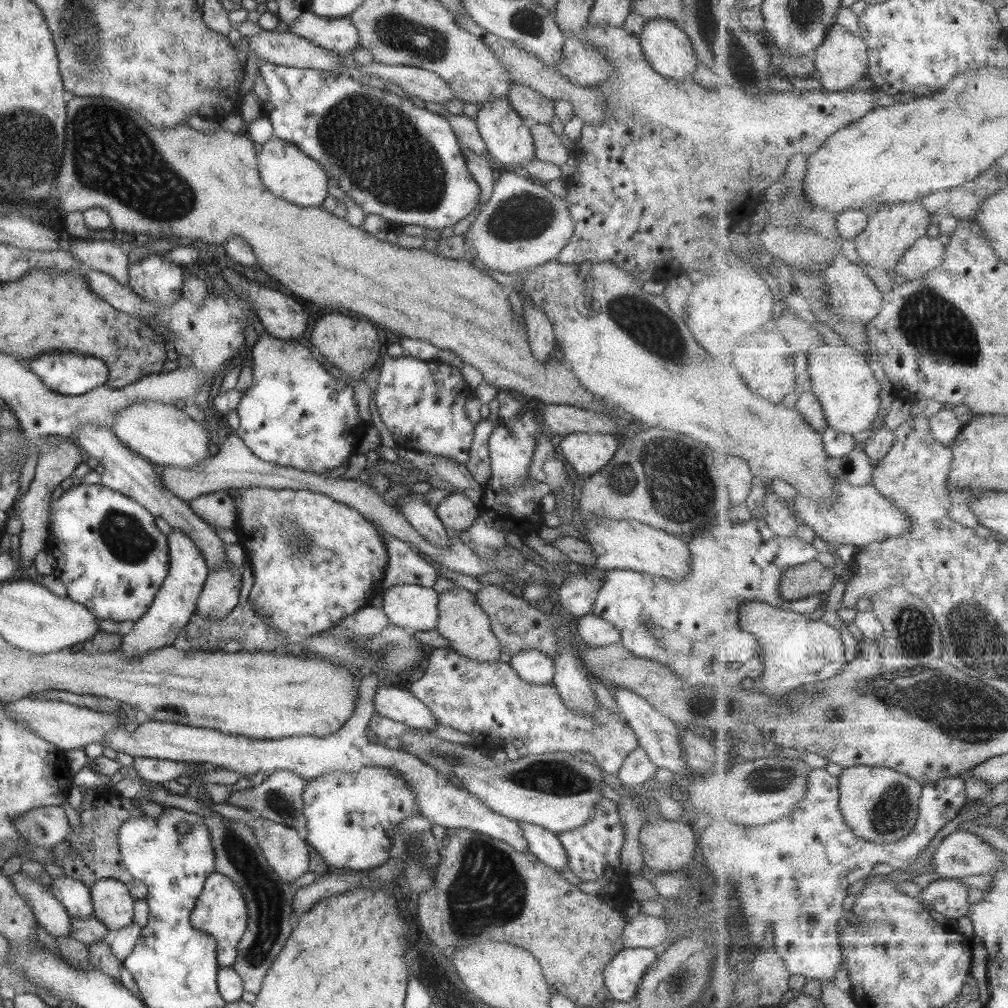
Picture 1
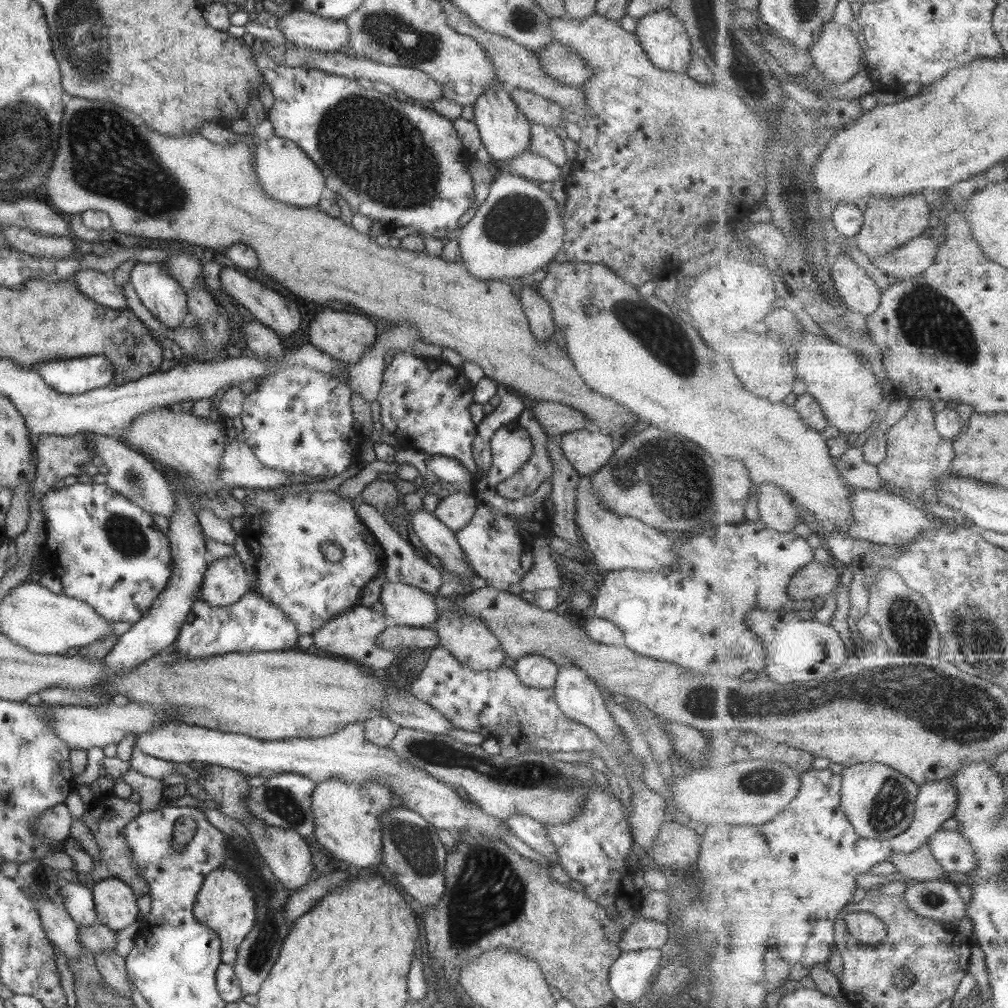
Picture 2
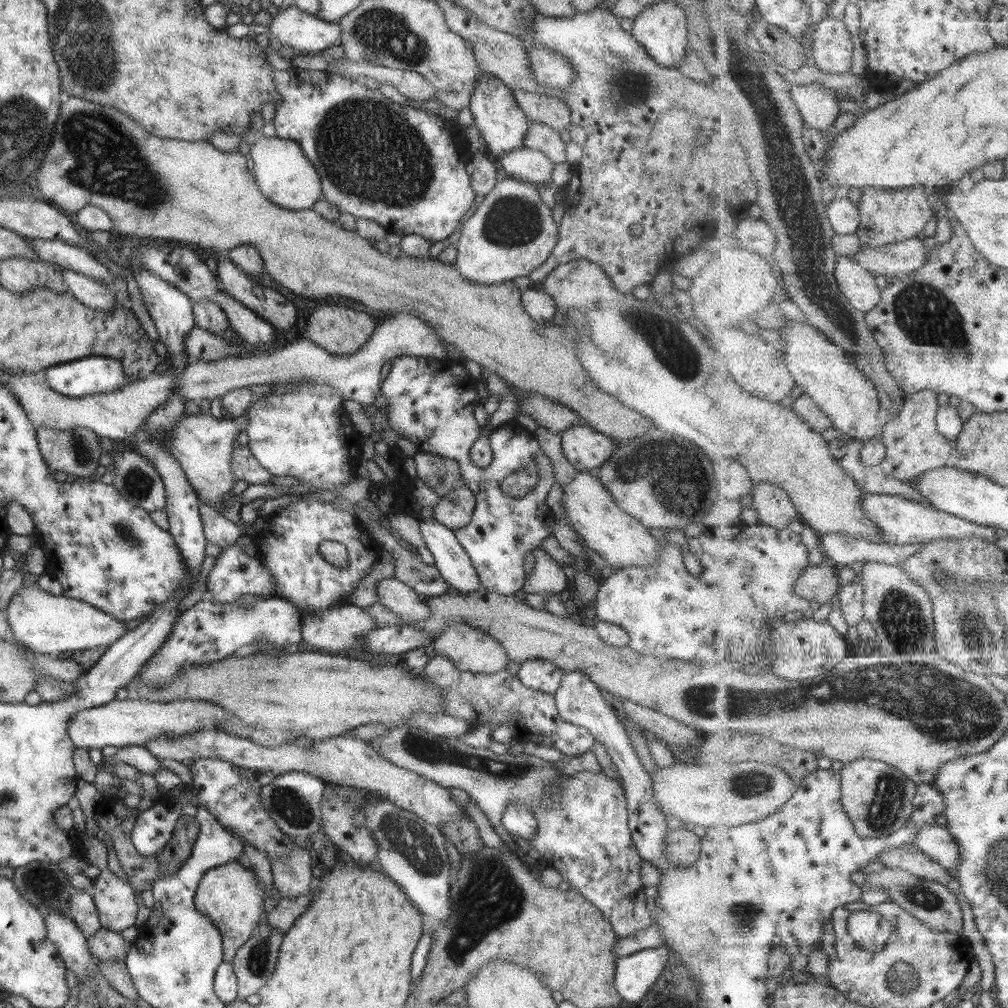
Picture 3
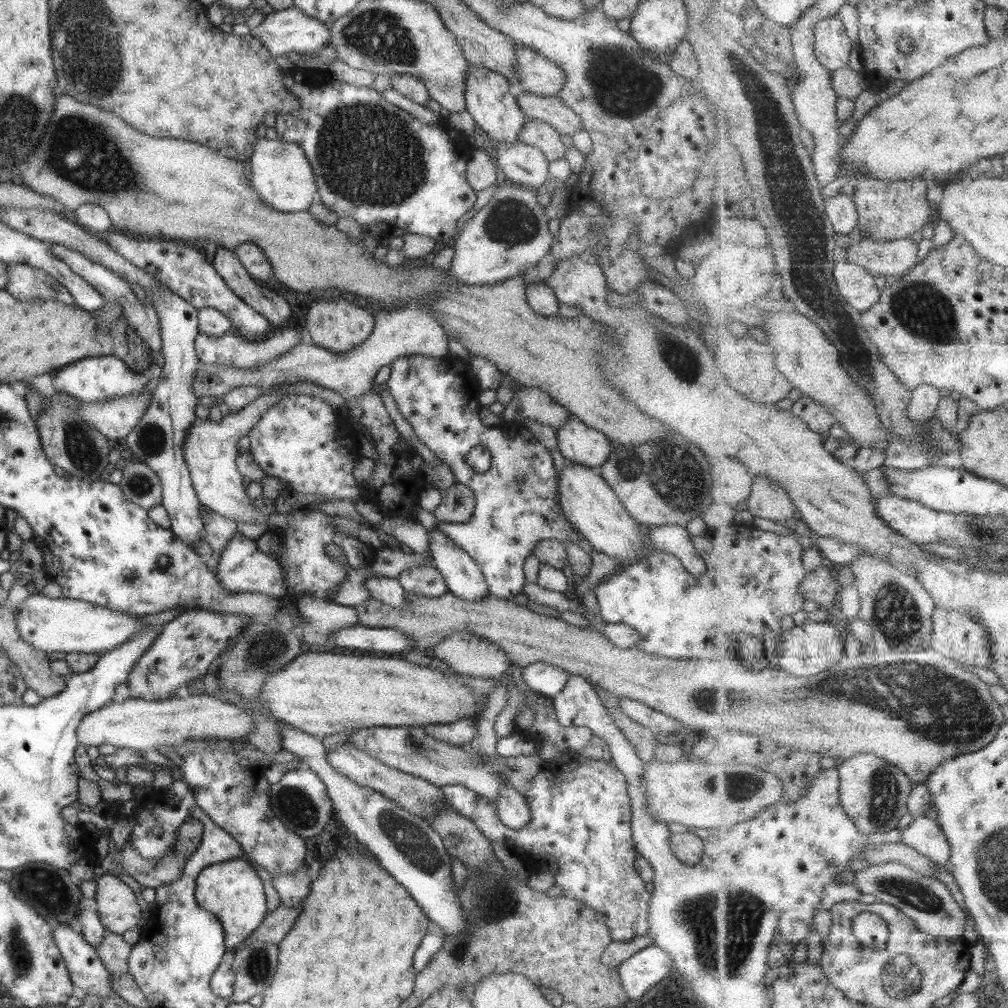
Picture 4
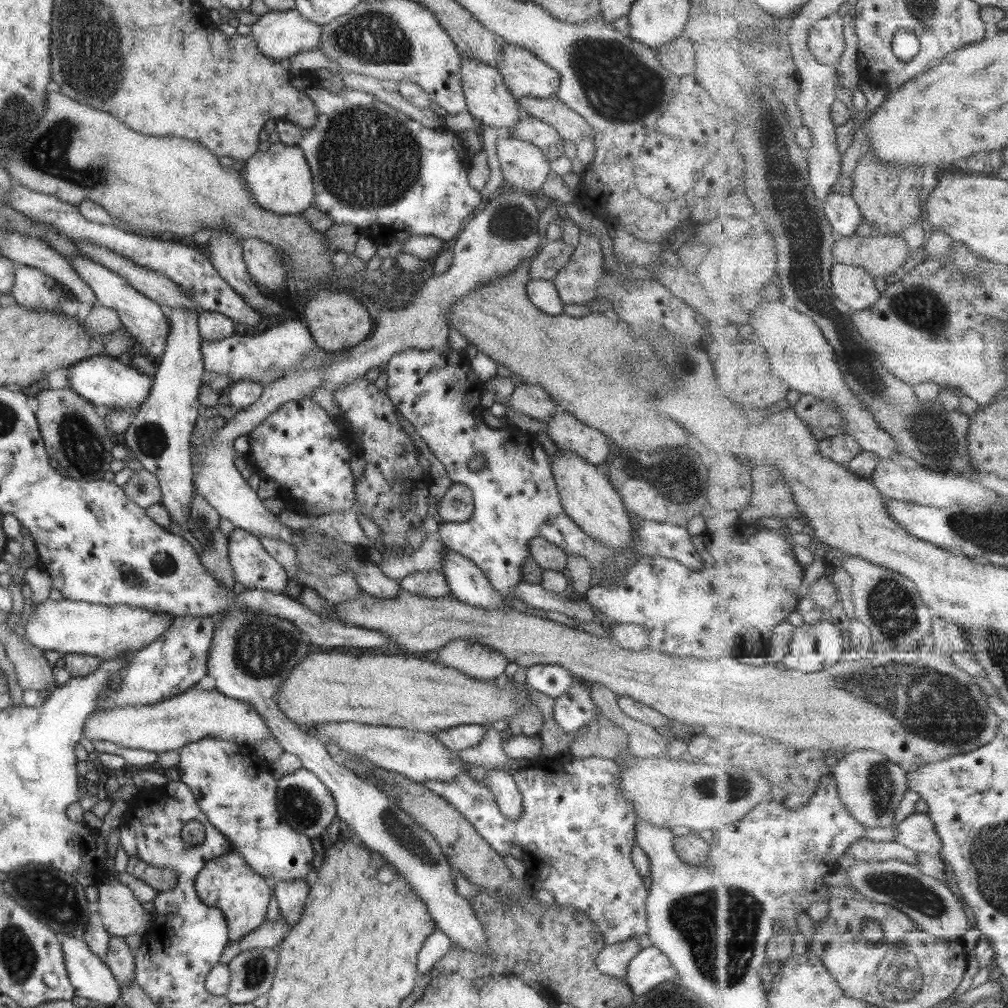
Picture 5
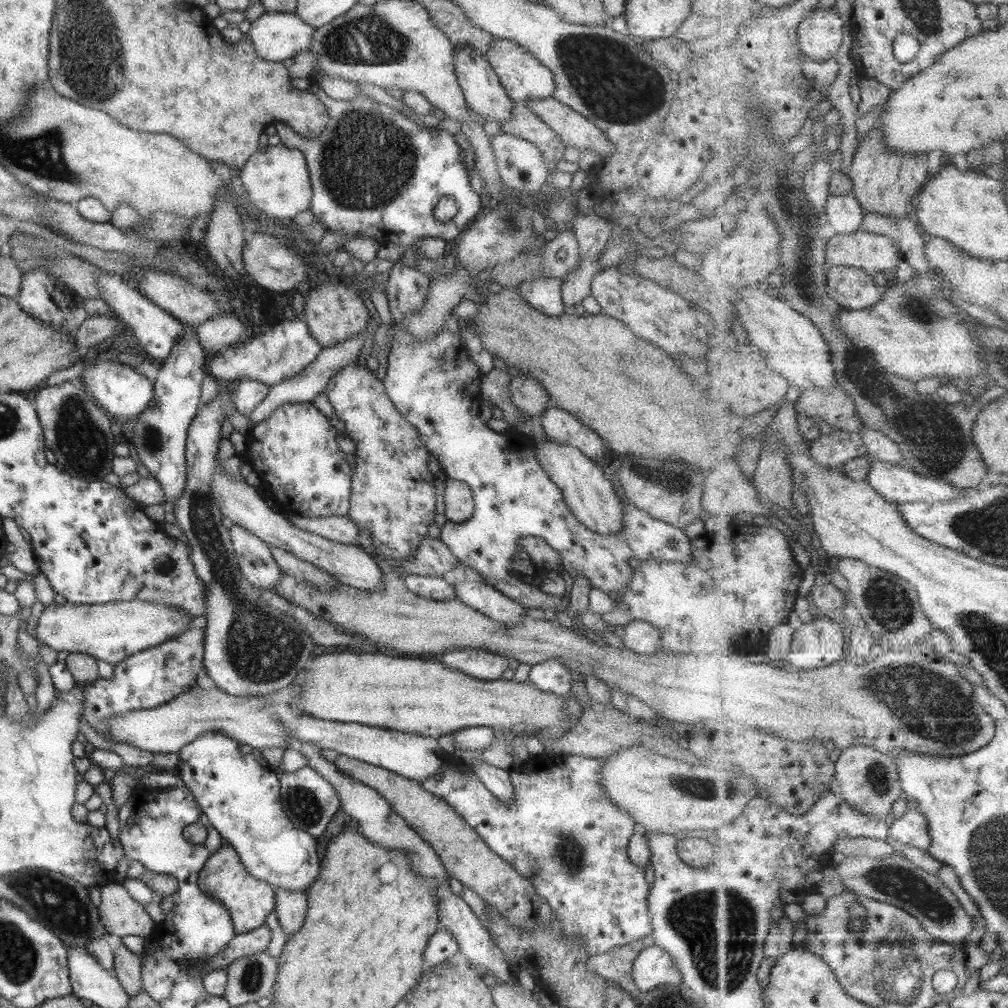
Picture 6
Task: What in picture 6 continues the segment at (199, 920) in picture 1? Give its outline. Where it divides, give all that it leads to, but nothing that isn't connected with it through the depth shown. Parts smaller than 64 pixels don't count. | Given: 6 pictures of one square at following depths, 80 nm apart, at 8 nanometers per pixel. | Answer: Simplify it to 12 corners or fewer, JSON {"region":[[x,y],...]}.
{"region":[[221,845],[206,858],[197,886],[222,902],[234,934],[263,925],[273,887],[247,874]]}

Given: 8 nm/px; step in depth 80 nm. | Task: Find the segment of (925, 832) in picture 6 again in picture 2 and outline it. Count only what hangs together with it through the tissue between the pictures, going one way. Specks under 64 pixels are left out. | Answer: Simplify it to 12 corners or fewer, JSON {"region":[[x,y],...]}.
{"region":[[959,830],[929,838],[933,856],[949,872],[978,869],[975,847]]}

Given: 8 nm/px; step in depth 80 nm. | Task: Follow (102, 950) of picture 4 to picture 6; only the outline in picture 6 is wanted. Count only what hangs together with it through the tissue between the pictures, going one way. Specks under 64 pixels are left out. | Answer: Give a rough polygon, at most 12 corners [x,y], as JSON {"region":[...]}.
{"region":[[122,944],[112,952],[113,974],[128,994],[141,985],[141,961]]}

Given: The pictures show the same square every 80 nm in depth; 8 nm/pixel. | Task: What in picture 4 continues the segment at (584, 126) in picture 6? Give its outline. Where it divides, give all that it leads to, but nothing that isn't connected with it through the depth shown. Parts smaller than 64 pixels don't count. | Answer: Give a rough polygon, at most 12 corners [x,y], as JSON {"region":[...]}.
{"region":[[521,91],[515,98],[526,118],[571,137],[580,118],[557,95]]}

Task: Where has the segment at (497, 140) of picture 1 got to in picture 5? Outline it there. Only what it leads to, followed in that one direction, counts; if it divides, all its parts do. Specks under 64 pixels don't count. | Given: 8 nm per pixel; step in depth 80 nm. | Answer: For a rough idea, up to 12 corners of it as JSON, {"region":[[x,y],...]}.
{"region":[[460,57],[466,110],[502,135],[515,126],[517,100],[495,67]]}

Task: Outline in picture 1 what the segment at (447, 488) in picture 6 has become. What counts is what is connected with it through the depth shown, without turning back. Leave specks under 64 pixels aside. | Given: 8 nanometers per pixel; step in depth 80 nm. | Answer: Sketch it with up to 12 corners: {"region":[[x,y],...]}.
{"region":[[457,492],[434,511],[447,531],[464,531],[478,515],[467,496]]}

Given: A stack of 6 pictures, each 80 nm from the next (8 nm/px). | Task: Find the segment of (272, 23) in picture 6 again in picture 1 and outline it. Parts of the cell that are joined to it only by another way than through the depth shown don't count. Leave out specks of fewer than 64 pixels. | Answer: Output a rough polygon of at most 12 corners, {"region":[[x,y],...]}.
{"region":[[307,10],[282,29],[336,54],[358,44],[348,17]]}

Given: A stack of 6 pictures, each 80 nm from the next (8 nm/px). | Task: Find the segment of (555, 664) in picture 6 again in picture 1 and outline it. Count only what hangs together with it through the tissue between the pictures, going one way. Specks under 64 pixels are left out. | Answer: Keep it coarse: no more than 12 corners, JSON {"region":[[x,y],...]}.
{"region":[[538,650],[514,654],[509,666],[529,684],[547,684],[554,661]]}

